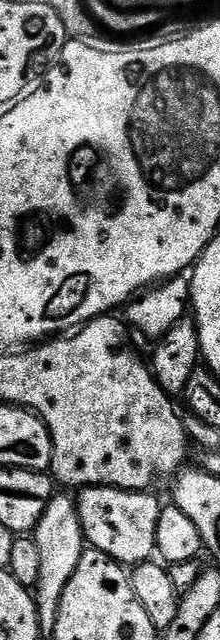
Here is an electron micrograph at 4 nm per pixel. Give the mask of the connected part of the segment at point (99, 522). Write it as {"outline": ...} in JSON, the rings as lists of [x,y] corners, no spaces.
{"outline":[[[84,487],[77,492],[83,540],[93,550],[108,553],[123,565],[147,562],[156,551],[156,521],[162,507],[150,491],[122,491],[119,487]]]}

